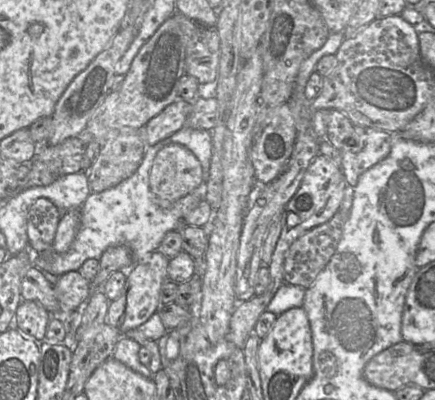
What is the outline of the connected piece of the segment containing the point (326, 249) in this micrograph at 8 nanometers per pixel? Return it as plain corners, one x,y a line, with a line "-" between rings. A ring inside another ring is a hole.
337,211
330,220
302,234
289,247
284,258
284,283
309,288
334,255
349,211

